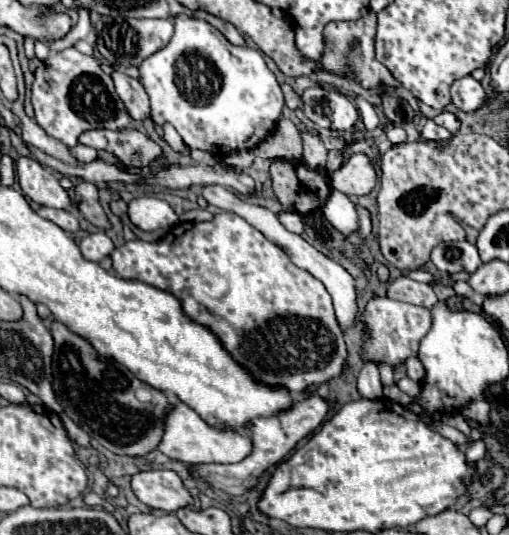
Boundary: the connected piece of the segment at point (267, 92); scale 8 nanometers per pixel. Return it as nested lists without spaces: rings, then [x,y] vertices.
[[[178,16],[170,44],[140,64],[140,82],[150,96],[152,120],[160,126],[170,122],[190,148],[204,150],[214,156],[226,156],[232,150],[254,150],[266,136],[272,134],[284,108],[276,76],[270,72],[258,50],[234,46],[214,26],[188,16]]]

